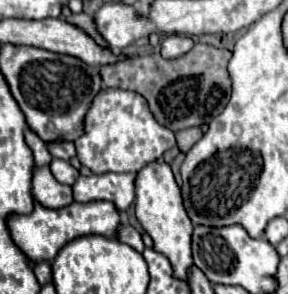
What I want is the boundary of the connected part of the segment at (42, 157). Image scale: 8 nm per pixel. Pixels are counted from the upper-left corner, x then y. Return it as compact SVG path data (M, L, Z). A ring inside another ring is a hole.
M26 129L26 143L32 149L32 155L34 155L34 161L36 161L36 169L44 167L44 165L48 165L52 161L52 155L50 155L46 143L36 133L32 133L30 129Z

